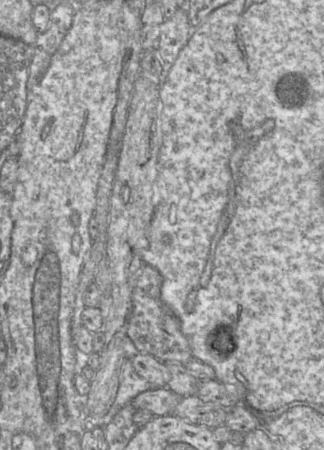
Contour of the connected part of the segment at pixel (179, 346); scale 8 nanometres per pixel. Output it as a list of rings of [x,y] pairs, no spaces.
[[[143,265],[136,277],[133,290],[133,312],[127,331],[139,353],[150,354],[161,362],[178,362],[185,365],[192,357],[190,344],[181,330],[174,312],[161,300],[162,277],[150,265]]]

